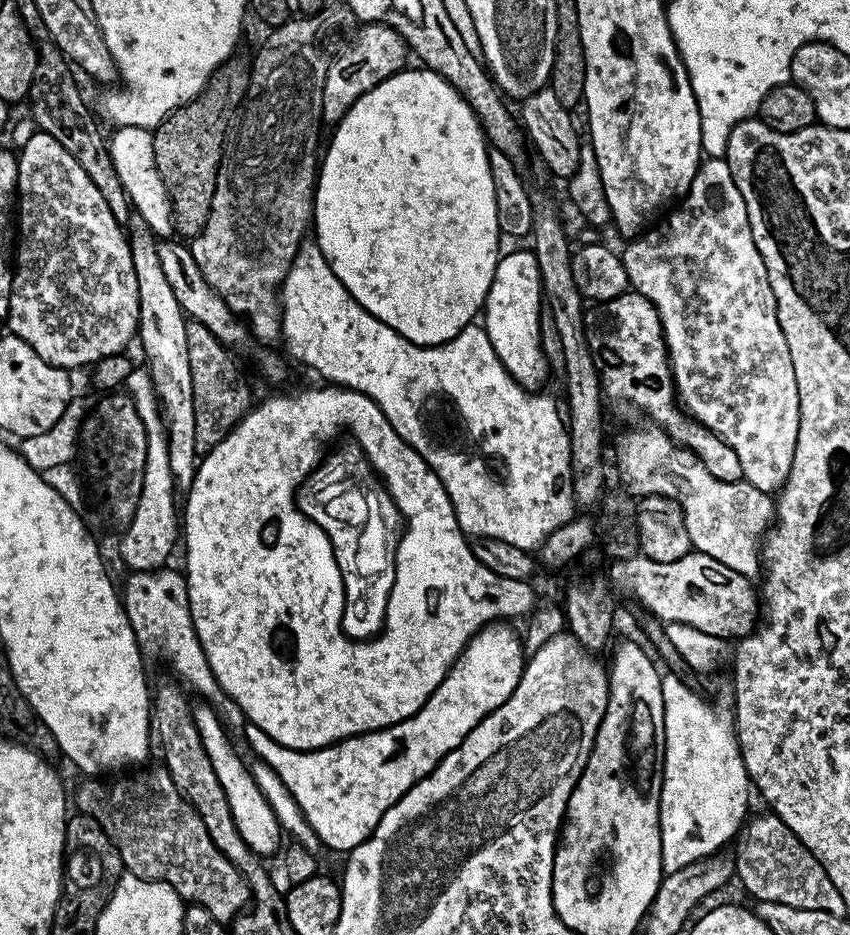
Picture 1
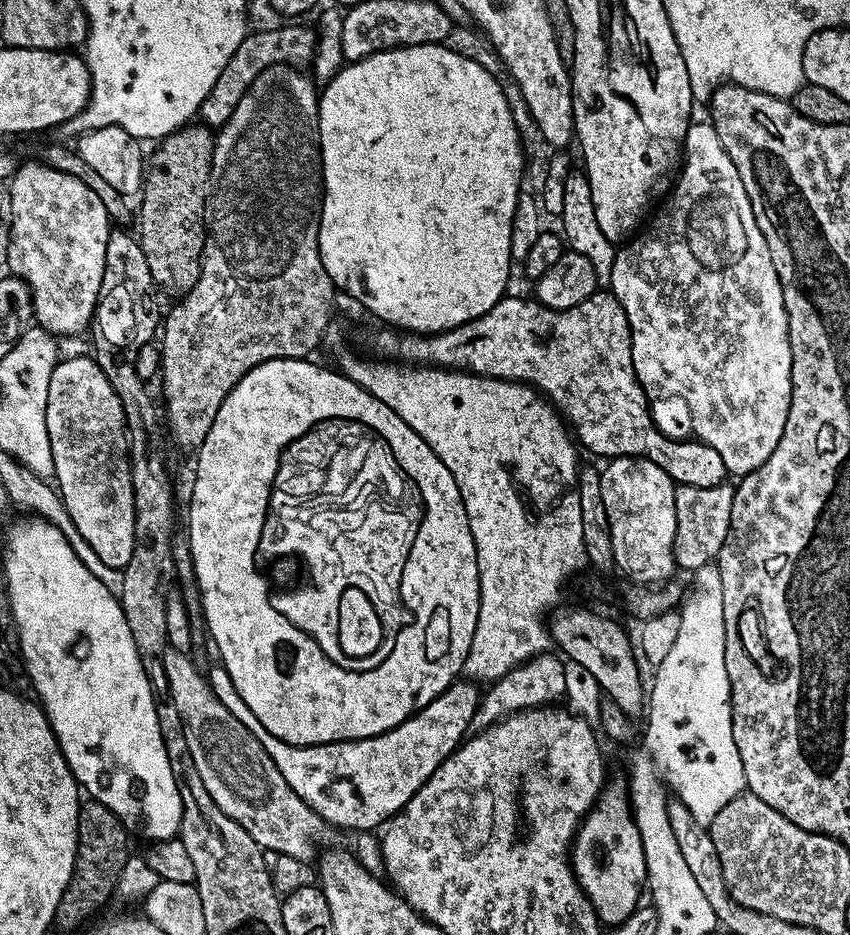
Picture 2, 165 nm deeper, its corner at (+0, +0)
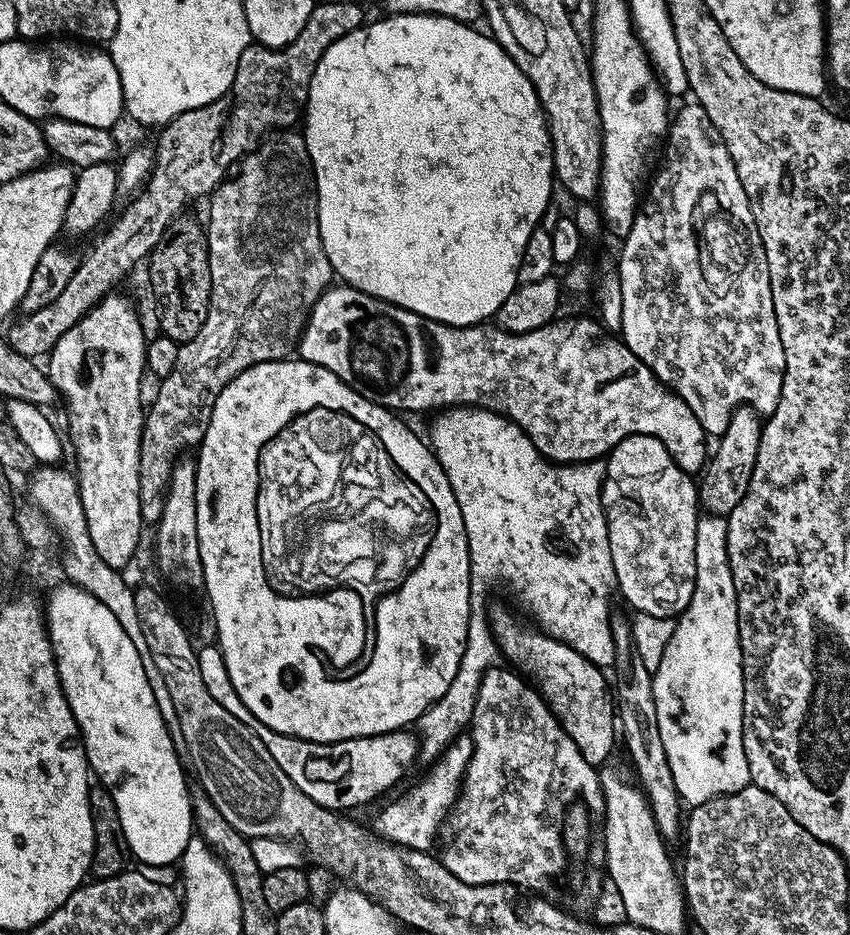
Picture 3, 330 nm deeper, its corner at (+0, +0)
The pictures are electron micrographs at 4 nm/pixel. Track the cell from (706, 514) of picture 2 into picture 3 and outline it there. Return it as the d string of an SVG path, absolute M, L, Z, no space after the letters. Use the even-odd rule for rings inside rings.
M747 406L737 408L730 418L726 430L715 441L714 451L702 472L704 481L701 479L698 484L698 500L705 513L727 518L734 510L734 506L738 506L738 502L742 502L742 498L746 494L746 486L750 486L750 474L754 474L754 462L758 458L761 427L762 417L759 412L755 412L753 408Z

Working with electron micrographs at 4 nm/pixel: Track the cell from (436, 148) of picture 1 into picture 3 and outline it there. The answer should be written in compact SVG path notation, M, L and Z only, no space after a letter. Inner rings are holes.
M398 12L385 15L385 20L365 22L359 28L350 30L342 38L338 38L322 54L318 66L312 75L312 81L308 87L308 99L306 107L302 112L302 135L306 142L308 151L308 163L310 165L310 175L314 181L314 199L316 201L316 221L318 230L322 238L322 246L326 250L326 258L330 262L333 273L340 276L345 285L349 288L357 288L366 294L370 294L379 300L385 300L391 304L396 304L400 308L410 310L419 316L425 316L427 320L437 320L443 324L449 324L455 328L469 328L471 324L482 324L491 321L496 315L496 311L510 298L510 294L516 288L516 275L518 274L518 262L522 258L522 250L526 250L526 242L530 242L530 234L541 227L544 211L548 208L548 203L552 200L552 184L554 188L554 173L552 170L552 139L548 133L548 120L544 116L544 108L540 105L538 94L530 82L530 78L517 66L514 58L502 50L502 46L497 40L493 40L487 31L479 32L472 24L463 24L454 18L445 16L431 16L425 12Z

